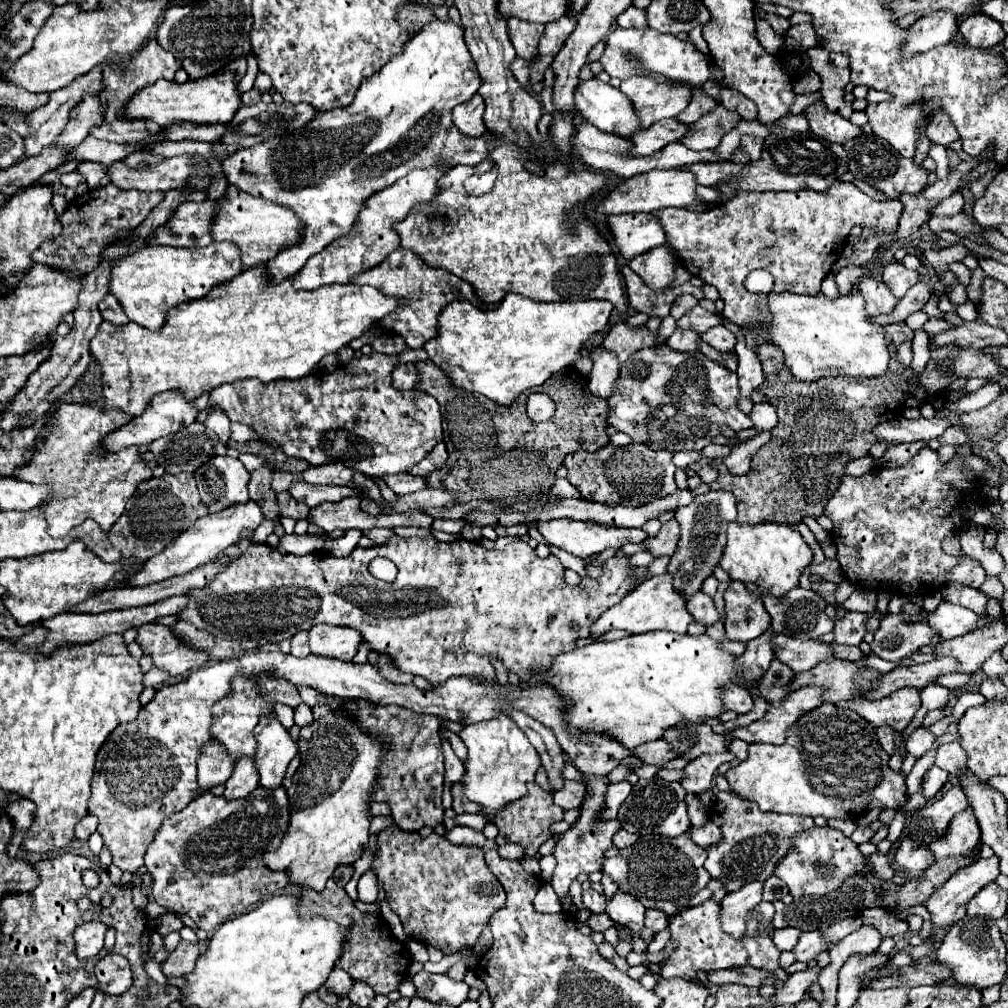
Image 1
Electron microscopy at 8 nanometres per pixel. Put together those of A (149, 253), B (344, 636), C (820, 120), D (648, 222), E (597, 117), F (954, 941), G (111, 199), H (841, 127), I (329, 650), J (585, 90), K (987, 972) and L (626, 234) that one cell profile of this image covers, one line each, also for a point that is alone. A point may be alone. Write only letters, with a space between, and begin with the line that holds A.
A
B I
C H
D L
E J
F K
G

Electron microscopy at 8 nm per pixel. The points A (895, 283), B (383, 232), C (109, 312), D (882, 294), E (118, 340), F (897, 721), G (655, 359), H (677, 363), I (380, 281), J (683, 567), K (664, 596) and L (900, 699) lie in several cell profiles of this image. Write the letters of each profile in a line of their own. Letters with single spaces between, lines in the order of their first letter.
A
B
C
D
E
F L
G H
I
J
K

